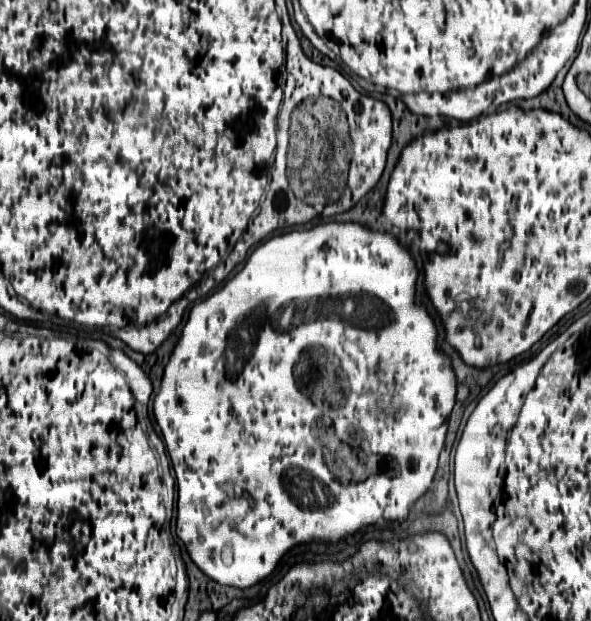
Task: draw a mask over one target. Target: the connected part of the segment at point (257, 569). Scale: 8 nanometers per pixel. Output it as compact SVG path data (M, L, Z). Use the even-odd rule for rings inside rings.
M329 222L311 230L291 230L269 238L253 250L237 276L191 308L187 324L183 326L183 336L165 366L161 392L155 398L153 412L179 486L177 536L185 544L191 560L209 578L223 586L249 588L261 578L269 576L281 556L293 544L311 540L337 542L349 534L355 534L365 524L375 524L381 518L403 520L409 506L431 488L437 458L445 442L447 420L455 404L455 374L451 370L451 360L437 348L437 330L433 318L427 314L423 304L415 302L415 280L415 262L411 254L401 248L395 236L389 232L369 232L359 224ZM247 316L261 316L259 324L255 324L255 340L251 342L249 352ZM345 446L355 452L353 460L341 454L341 448ZM325 464L339 480L325 480Z

